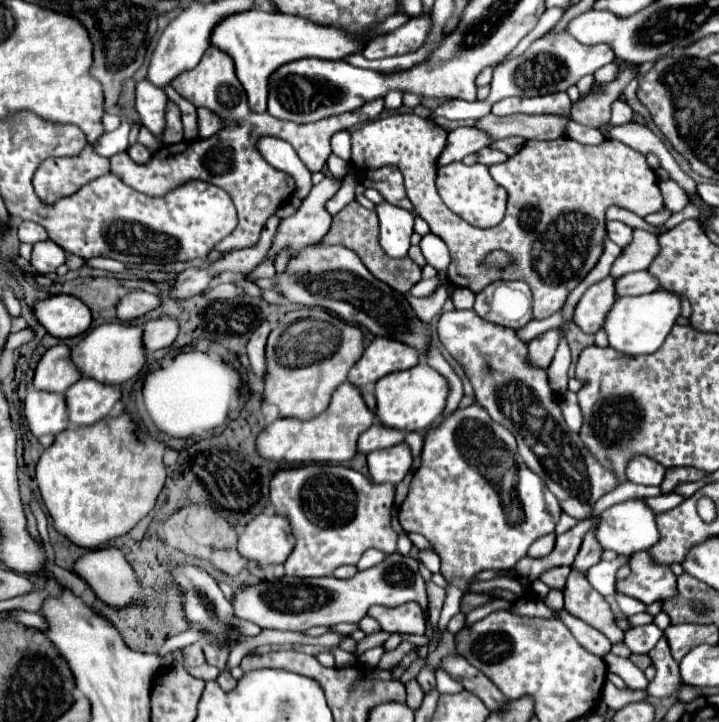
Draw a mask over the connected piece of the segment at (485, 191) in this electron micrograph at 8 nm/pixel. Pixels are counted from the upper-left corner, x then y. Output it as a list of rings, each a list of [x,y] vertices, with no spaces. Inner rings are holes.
[[[452,162],[448,166],[442,166],[438,170],[436,188],[438,188],[438,194],[440,194],[442,202],[452,212],[456,212],[466,222],[470,222],[472,226],[492,228],[504,218],[506,190],[494,182],[494,178],[488,172],[488,166],[484,166],[484,164],[478,164],[478,168],[468,168],[462,162]]]

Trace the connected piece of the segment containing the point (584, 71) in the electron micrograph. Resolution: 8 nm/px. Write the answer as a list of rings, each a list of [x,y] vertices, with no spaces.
[[[550,34],[550,36],[534,40],[522,56],[494,68],[490,94],[484,102],[450,100],[450,102],[438,106],[434,110],[434,114],[444,116],[448,120],[470,120],[470,118],[478,120],[478,118],[486,116],[498,100],[504,100],[508,96],[542,96],[542,94],[550,94],[550,92],[564,92],[570,86],[578,84],[578,80],[582,76],[594,74],[598,68],[602,68],[610,62],[614,62],[614,50],[608,44],[586,46],[582,42],[576,42],[568,34]]]

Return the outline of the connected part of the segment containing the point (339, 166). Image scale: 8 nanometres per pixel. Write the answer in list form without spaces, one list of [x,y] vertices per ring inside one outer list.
[[[332,153],[328,157],[327,166],[332,176],[336,179],[344,177],[348,172],[347,162]]]

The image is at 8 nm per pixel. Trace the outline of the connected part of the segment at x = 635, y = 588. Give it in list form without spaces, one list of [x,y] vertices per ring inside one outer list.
[[[640,552],[640,554],[632,554],[630,556],[630,576],[626,576],[624,580],[616,580],[616,590],[620,594],[626,594],[630,598],[636,598],[644,604],[652,604],[654,600],[666,600],[672,594],[676,594],[676,576],[668,566],[656,566],[650,558],[648,552]]]

